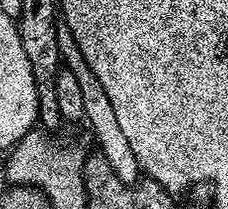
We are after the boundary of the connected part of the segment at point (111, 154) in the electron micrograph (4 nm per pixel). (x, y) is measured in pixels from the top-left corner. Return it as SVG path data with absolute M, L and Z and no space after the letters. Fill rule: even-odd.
M58 24L57 45L60 60L64 68L68 69L71 74L76 76L77 84L80 86L81 96L84 102L84 122L93 130L93 137L99 147L98 152L101 157L109 163L109 167L113 169L113 173L126 185L136 184L141 177L141 170L137 163L136 156L133 153L129 141L122 134L121 127L118 126L117 115L113 112L113 105L109 101L109 97L105 94L105 89L98 82L93 71L89 70L89 65L85 63L84 56L81 55L80 48L77 47L76 40L73 39L72 32L69 31L67 25Z

